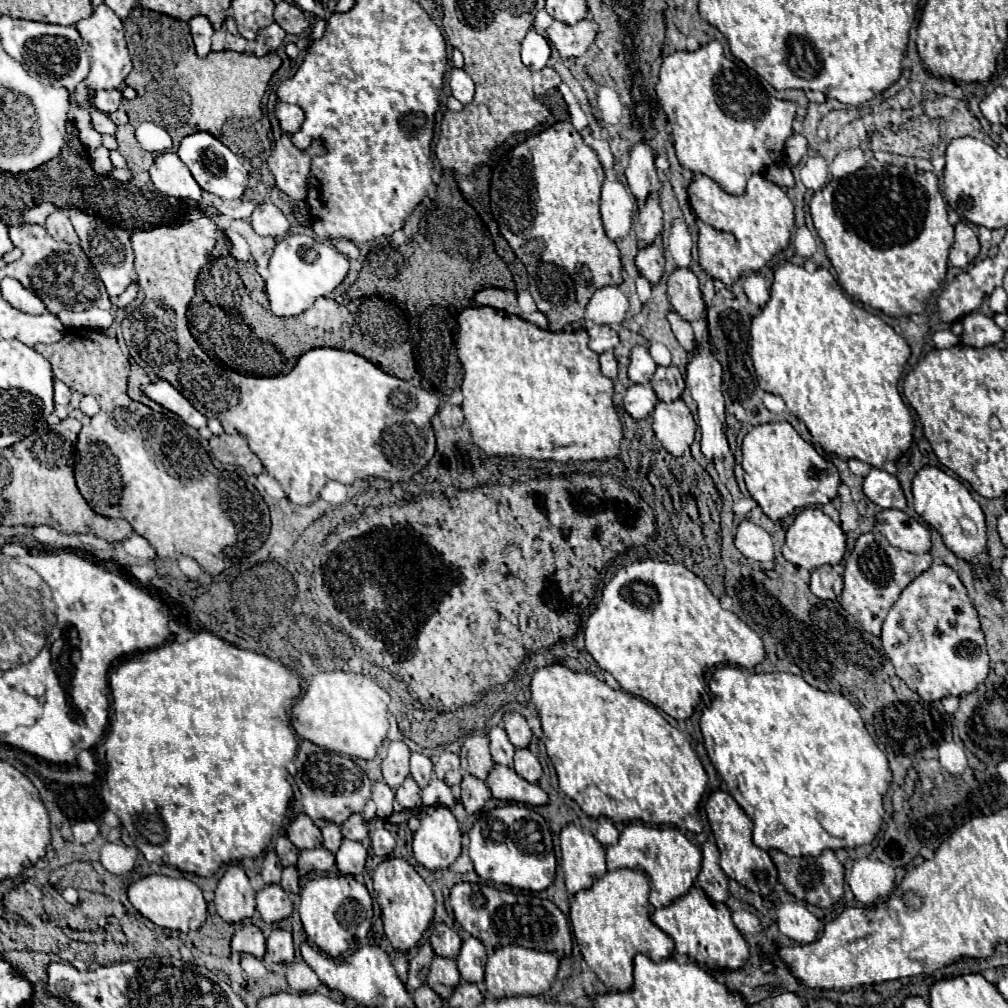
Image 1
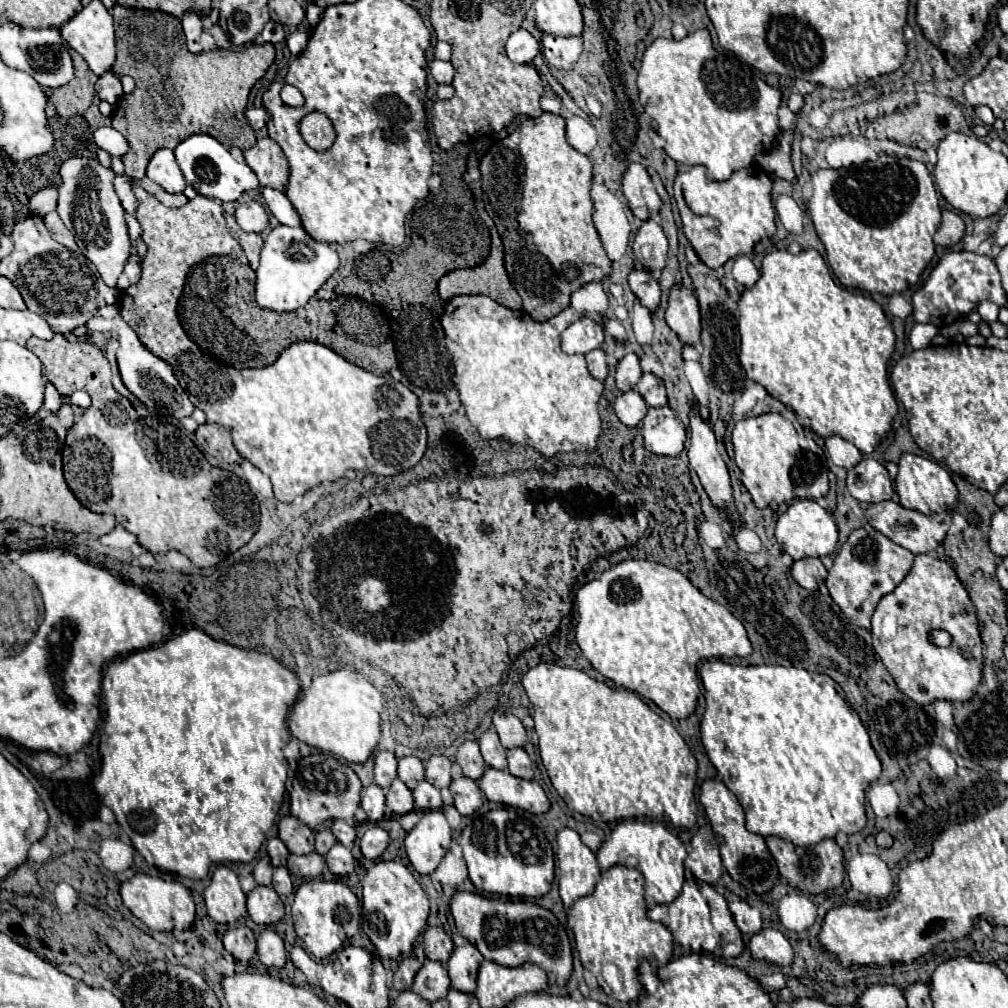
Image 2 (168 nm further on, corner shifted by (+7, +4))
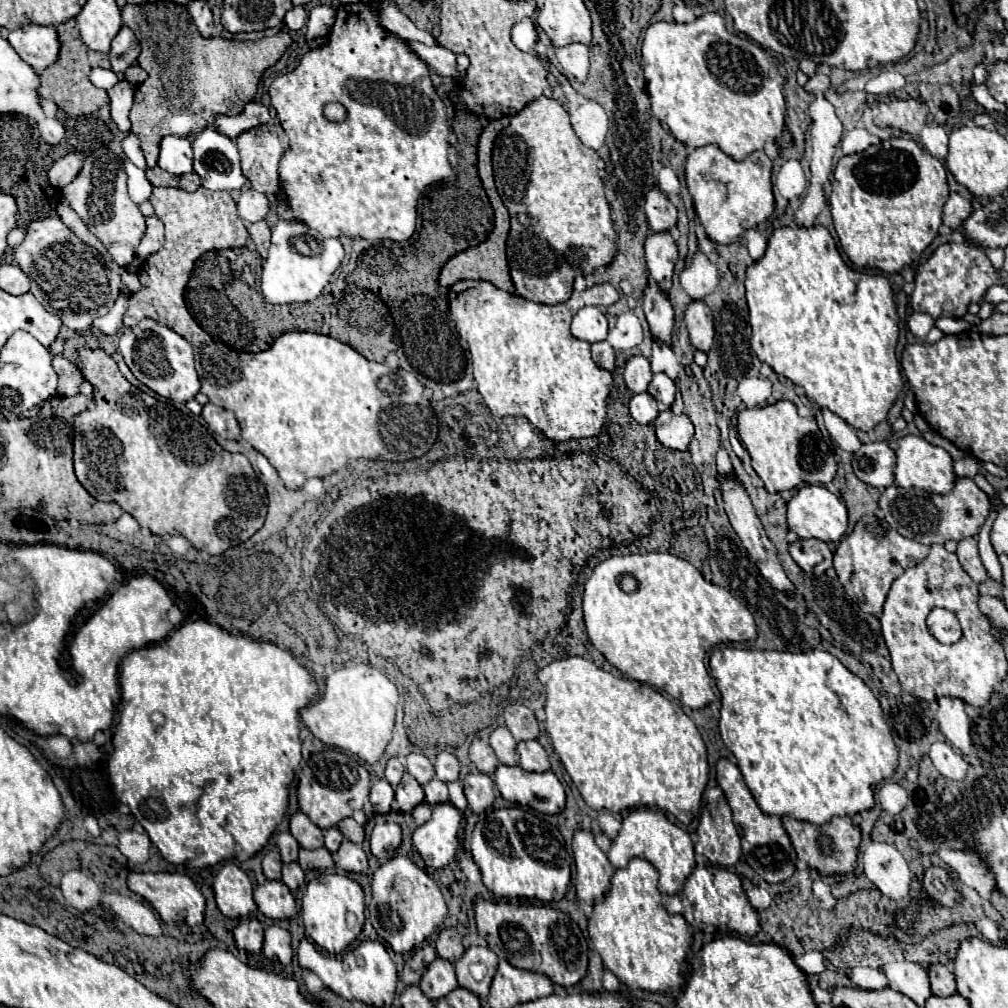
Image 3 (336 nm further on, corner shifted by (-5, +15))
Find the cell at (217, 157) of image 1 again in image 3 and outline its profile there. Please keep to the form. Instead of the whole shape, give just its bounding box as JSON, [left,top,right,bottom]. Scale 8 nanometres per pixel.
[193,129,245,191]

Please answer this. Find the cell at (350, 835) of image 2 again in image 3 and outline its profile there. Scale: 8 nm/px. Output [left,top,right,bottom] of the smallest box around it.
[337,817,363,843]

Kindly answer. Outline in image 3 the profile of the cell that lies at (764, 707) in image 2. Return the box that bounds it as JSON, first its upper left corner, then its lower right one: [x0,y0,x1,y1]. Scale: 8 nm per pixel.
[709,647,897,825]

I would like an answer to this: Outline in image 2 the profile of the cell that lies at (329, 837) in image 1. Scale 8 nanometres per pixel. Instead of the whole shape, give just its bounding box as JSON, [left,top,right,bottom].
[315,830,337,856]

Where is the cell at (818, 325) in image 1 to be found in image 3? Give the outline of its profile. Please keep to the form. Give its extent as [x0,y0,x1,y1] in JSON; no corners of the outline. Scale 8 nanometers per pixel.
[745,227,903,431]

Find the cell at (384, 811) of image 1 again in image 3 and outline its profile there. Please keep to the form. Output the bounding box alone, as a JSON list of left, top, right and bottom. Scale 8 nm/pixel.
[369,779,395,813]

